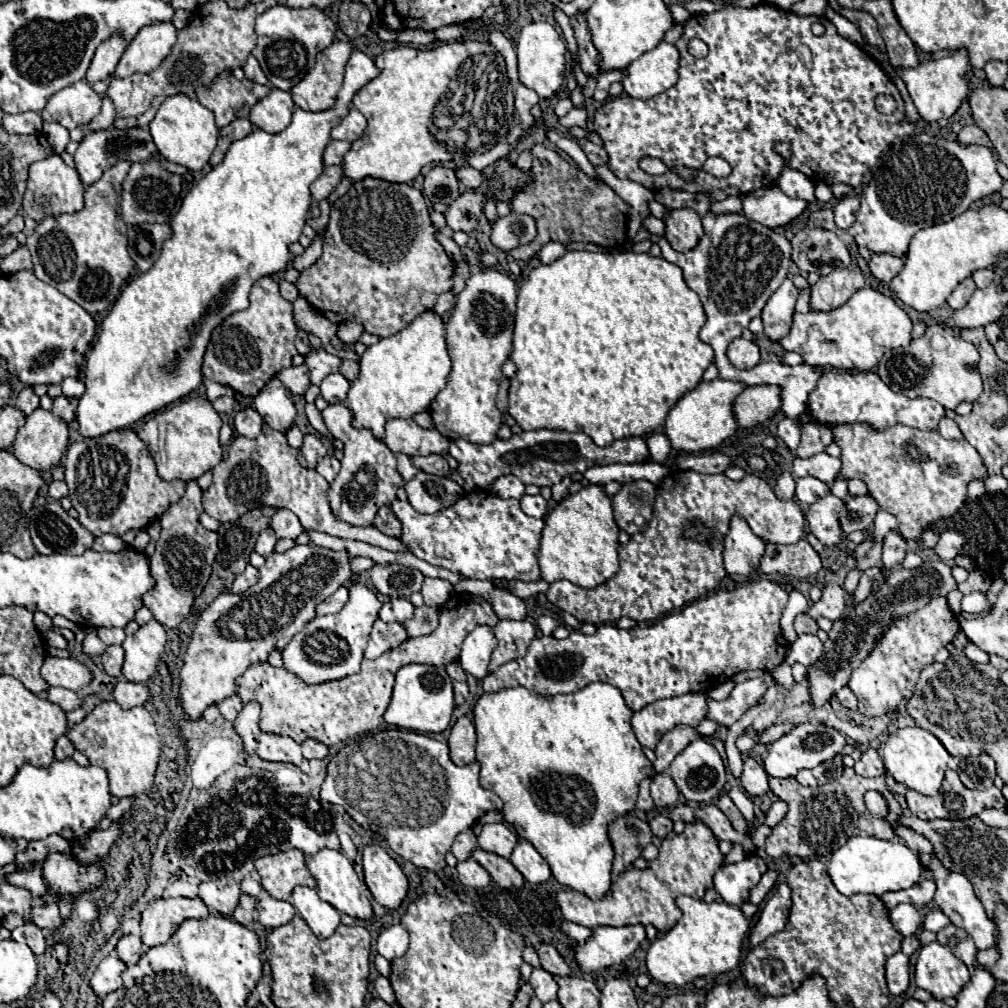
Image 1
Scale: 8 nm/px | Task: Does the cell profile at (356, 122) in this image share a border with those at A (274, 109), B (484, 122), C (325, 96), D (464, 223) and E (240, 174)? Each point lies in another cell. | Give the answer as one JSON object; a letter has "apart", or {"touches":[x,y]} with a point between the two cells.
{"A":"apart","B":{"touches":[363,117]},"C":"apart","D":"apart","E":{"touches":[338,123]}}

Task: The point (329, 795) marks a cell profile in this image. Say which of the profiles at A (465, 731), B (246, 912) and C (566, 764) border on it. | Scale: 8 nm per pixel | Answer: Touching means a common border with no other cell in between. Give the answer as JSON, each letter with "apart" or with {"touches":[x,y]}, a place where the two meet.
{"A":{"touches":[453,761]},"B":"apart","C":{"touches":[488,789]}}

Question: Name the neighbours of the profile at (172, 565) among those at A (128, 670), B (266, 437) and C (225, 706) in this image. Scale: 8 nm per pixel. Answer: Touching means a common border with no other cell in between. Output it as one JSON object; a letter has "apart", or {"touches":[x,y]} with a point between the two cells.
{"A":{"touches":[159,622]},"B":{"touches":[202,501]},"C":"apart"}

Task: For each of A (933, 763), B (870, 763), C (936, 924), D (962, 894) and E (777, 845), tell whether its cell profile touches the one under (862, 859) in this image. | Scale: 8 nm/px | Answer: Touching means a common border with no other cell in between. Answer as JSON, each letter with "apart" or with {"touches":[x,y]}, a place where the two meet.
{"A":"apart","B":"apart","C":"apart","D":{"touches":[912,850]},"E":{"touches":[861,835]}}

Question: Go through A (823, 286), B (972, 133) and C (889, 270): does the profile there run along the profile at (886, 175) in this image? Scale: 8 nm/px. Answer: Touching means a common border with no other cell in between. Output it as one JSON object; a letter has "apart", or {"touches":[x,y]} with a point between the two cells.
{"A":"apart","B":{"touches":[972,143]},"C":{"touches":[889,253]}}

